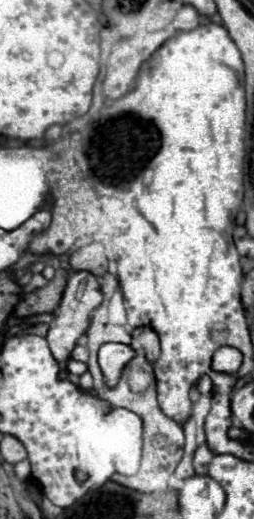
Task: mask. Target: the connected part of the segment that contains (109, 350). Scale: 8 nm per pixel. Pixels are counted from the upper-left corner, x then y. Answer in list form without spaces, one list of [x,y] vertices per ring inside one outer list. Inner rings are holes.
[[[103,343],[99,349],[99,367],[109,387],[115,387],[123,367],[135,357],[135,349],[123,343]]]

